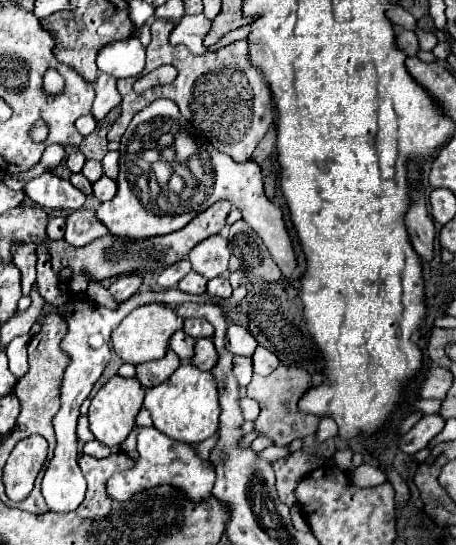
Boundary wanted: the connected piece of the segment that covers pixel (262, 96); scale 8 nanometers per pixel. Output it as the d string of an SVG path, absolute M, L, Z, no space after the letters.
M155 20L151 24L151 42L147 46L147 66L143 74L149 74L151 70L171 64L177 68L177 78L167 86L153 86L143 94L135 94L131 86L131 78L123 78L117 82L117 88L123 96L121 102L121 116L111 126L107 140L121 140L125 134L131 118L143 110L149 102L155 98L169 98L173 100L181 114L195 122L199 132L219 150L229 154L235 162L245 162L251 158L257 142L265 136L273 122L273 104L271 104L271 92L261 76L261 72L249 62L249 46L247 40L237 40L233 44L227 44L219 48L217 52L195 56L185 46L171 46L169 34L173 30L173 20Z

